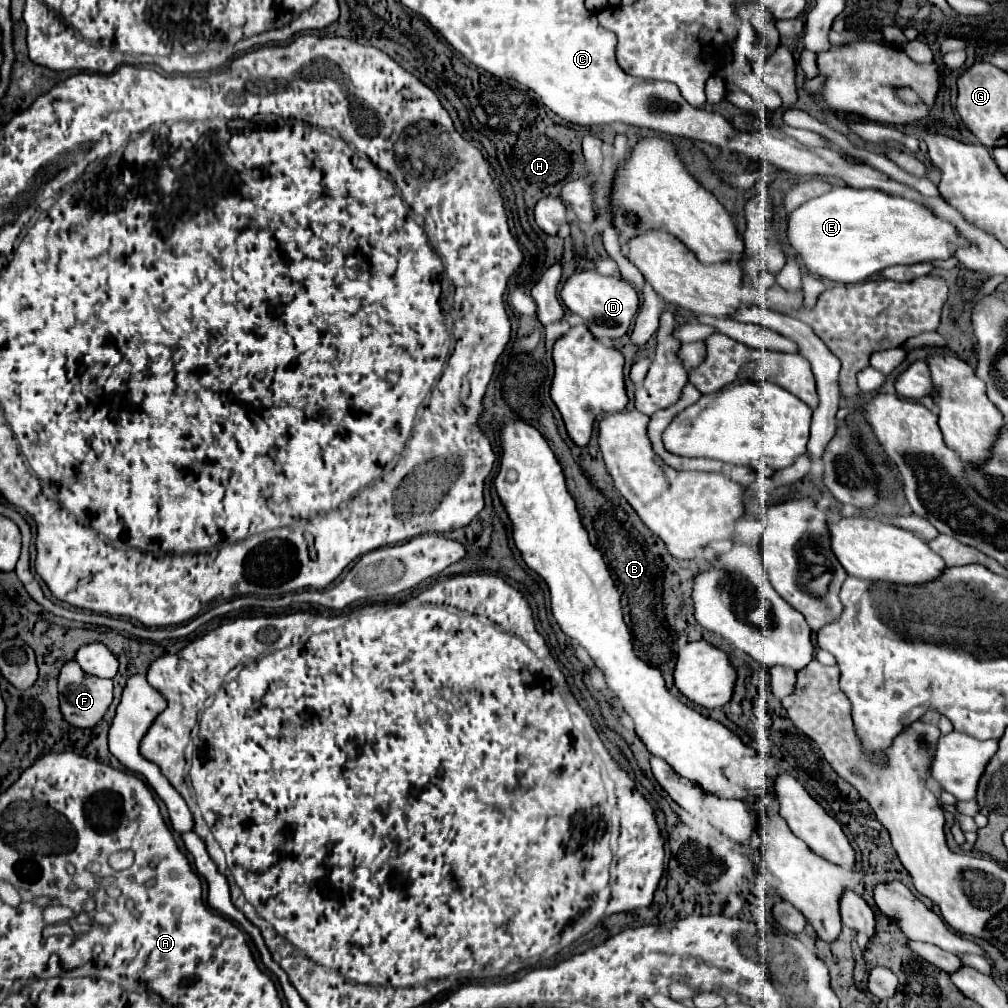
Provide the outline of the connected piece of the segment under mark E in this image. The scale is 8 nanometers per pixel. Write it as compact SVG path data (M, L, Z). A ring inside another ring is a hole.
M836 187L820 197L814 197L790 213L788 221L788 239L808 273L838 281L838 283L860 283L874 273L880 273L892 265L914 265L930 261L946 261L954 255L958 247L966 247L968 241L960 231L940 219L930 207L906 199L902 195L890 195L878 189L854 189L854 187Z

